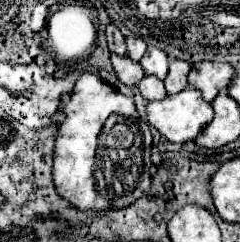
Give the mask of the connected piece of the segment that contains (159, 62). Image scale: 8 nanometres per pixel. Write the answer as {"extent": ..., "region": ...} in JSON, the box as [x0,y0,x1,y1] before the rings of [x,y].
{"extent":[140,47,168,79],"region":[[[148,47],[146,55],[140,59],[140,65],[148,75],[156,75],[158,79],[164,79],[168,73],[168,57],[158,47]]]}

